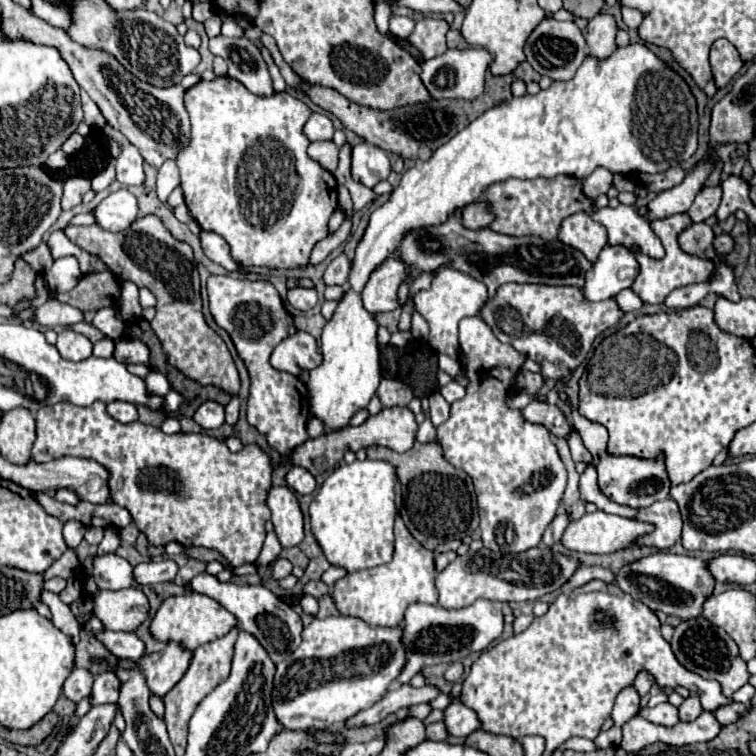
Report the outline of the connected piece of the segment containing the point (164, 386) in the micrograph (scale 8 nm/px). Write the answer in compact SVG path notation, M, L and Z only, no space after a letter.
M150 372L144 382L148 384L148 388L152 388L152 392L156 392L160 396L166 396L170 392L170 382L160 372Z

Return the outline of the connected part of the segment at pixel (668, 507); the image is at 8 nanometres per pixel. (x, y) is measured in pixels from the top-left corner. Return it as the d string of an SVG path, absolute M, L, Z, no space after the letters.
M672 498L660 500L648 508L640 508L636 520L652 522L656 528L648 536L642 536L636 544L638 546L656 546L658 550L666 550L680 540L682 532L682 518L678 504Z

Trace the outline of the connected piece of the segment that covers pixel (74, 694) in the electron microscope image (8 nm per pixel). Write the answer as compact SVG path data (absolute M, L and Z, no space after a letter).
M76 668L64 682L64 696L68 696L72 702L80 702L82 698L90 696L92 684L94 684L94 674L90 670Z

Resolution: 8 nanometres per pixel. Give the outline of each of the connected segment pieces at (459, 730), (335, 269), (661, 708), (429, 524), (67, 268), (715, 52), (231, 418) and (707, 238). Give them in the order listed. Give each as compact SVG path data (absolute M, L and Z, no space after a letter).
M456 700L454 704L450 704L446 710L444 710L446 718L446 726L448 726L448 732L452 736L470 736L472 732L480 730L482 724L476 716L476 712L472 712L468 706L464 706L460 700Z
M340 254L338 258L334 258L328 264L328 268L324 272L324 282L326 284L340 284L342 286L348 280L348 272L350 272L350 260L348 260L346 254Z
M670 702L658 704L654 708L642 708L640 716L644 716L646 720L650 720L654 724L662 724L662 726L678 724L678 708L674 708Z
M416 442L414 448L404 454L392 452L390 448L370 446L366 450L366 456L390 462L396 468L398 480L402 484L402 512L400 512L402 520L410 530L410 534L420 544L424 544L424 548L434 552L438 544L444 544L454 538L462 540L464 536L470 536L478 528L480 514L472 478L464 470L454 468L444 458L444 452L438 442L428 444Z
M66 256L62 262L54 262L46 272L50 292L70 292L82 278L80 264L74 256Z
M724 38L716 40L710 48L710 66L712 76L716 82L716 88L724 88L734 74L742 68L742 60L738 56L738 50Z
M232 397L230 402L225 406L225 422L234 427L239 418L239 411L240 400L238 397Z
M698 222L698 224L690 224L686 230L682 230L678 234L678 244L680 248L696 258L706 258L706 260L714 260L716 258L716 250L712 246L714 242L714 232L708 224Z

